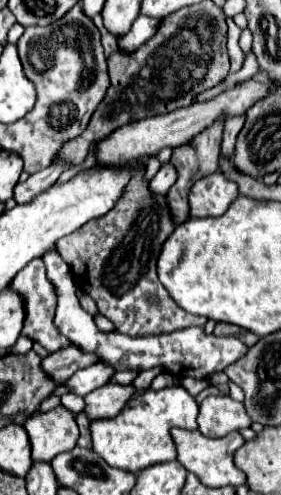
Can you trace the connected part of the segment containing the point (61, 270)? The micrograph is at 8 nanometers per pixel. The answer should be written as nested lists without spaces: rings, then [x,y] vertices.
[[[56,248],[48,250],[44,254],[44,264],[48,268],[48,278],[52,278],[52,284],[56,286],[58,294],[58,306],[54,316],[54,326],[64,334],[74,346],[78,346],[82,352],[90,352],[98,356],[100,362],[120,370],[134,370],[144,372],[152,368],[162,368],[172,376],[180,376],[186,370],[186,376],[190,378],[208,378],[214,372],[224,372],[230,364],[238,362],[246,356],[248,346],[240,342],[234,336],[214,336],[206,334],[202,328],[188,328],[188,330],[176,330],[170,334],[160,334],[156,338],[132,338],[124,336],[120,332],[100,332],[94,324],[94,318],[80,306],[76,296],[76,282],[72,274],[68,274],[68,264],[62,260],[60,252]]]

